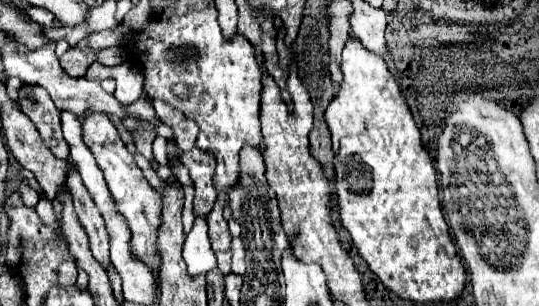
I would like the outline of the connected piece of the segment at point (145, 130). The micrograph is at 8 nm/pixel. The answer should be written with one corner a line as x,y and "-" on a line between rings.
127,118
123,120
123,124
129,128
129,132
133,134
133,140
135,140
135,146
137,146
137,152
143,154
147,160
152,163
153,152
152,145
155,140
155,132
151,126
147,124
135,124
135,120

